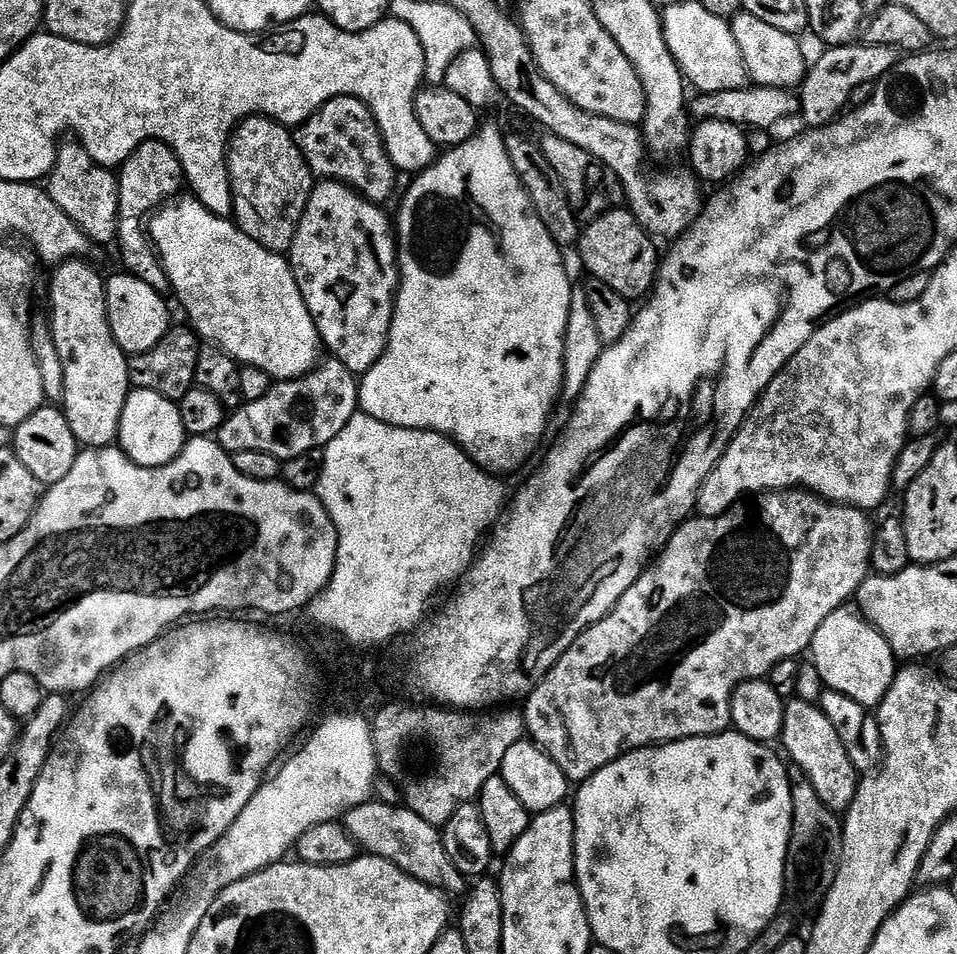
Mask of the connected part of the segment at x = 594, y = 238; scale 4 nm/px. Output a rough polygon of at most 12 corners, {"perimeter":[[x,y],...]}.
{"perimeter":[[613,210],[581,231],[591,279],[629,302],[658,275],[653,237],[631,211]]}

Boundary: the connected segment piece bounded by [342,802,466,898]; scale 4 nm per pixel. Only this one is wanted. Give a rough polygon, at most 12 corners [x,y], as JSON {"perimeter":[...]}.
{"perimeter":[[375,803],[343,817],[367,855],[449,898],[465,881],[437,825]]}

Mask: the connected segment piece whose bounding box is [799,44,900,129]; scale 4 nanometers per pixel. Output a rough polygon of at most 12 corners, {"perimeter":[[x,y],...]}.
{"perimeter":[[884,45],[829,47],[799,93],[809,129],[827,127],[862,86],[897,67]]}

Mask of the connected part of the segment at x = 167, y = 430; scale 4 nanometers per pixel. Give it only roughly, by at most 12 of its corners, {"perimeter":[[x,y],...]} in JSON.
{"perimeter":[[145,388],[122,406],[121,452],[138,466],[178,458],[177,401]]}

